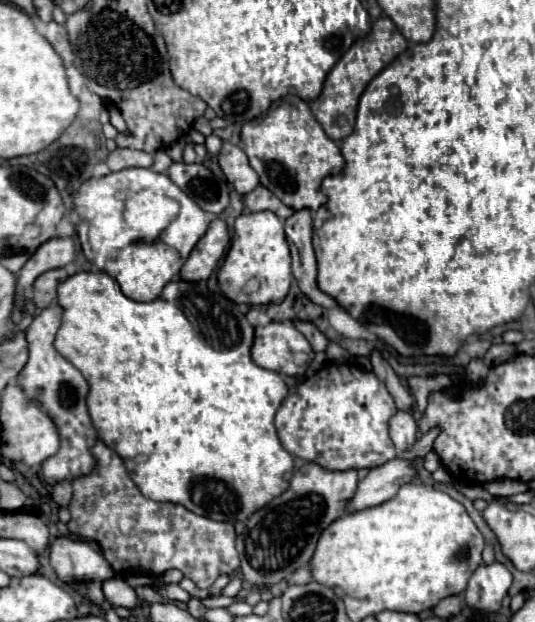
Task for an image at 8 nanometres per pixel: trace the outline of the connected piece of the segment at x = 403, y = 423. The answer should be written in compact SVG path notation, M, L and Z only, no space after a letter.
M398 411L390 419L390 439L396 445L396 451L406 451L416 441L416 421L410 411Z

